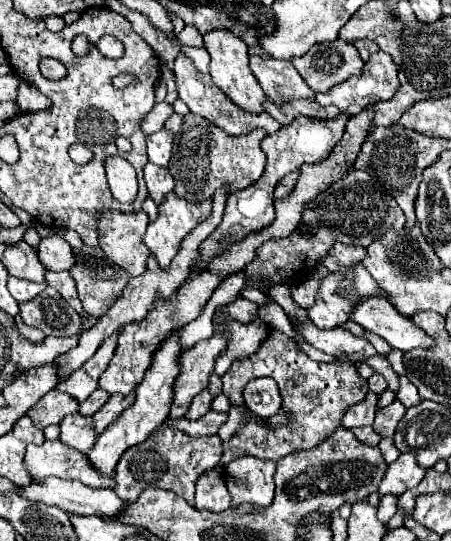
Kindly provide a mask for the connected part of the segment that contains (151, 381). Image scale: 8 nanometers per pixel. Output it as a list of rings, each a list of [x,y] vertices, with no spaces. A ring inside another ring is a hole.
[[[176,333],[170,339],[166,339],[160,345],[160,349],[156,351],[152,365],[146,371],[146,377],[136,387],[136,401],[128,407],[128,411],[124,411],[124,415],[120,415],[114,423],[110,423],[106,427],[106,431],[98,437],[94,447],[88,451],[86,457],[96,471],[100,471],[102,475],[114,475],[116,463],[122,457],[122,453],[128,447],[142,443],[152,431],[156,431],[156,427],[160,427],[164,423],[164,419],[168,417],[168,411],[170,411],[172,395],[174,395],[174,391],[172,391],[174,379],[180,371],[178,369],[178,357],[180,357],[180,345],[178,345],[178,333]]]

